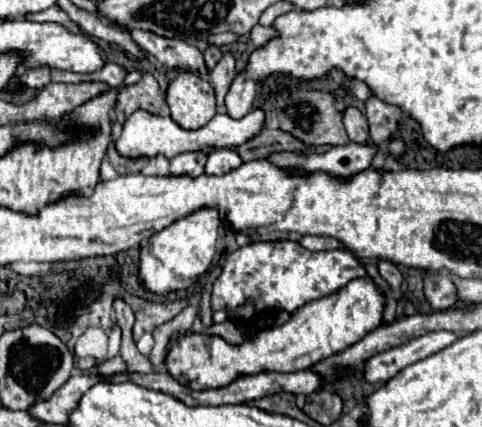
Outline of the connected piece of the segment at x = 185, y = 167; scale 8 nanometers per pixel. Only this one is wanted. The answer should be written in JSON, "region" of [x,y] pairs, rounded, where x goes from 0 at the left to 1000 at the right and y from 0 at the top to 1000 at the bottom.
{"region":[[[382,356],[353,375],[353,412],[419,412],[423,407],[427,361],[419,356]]]}

